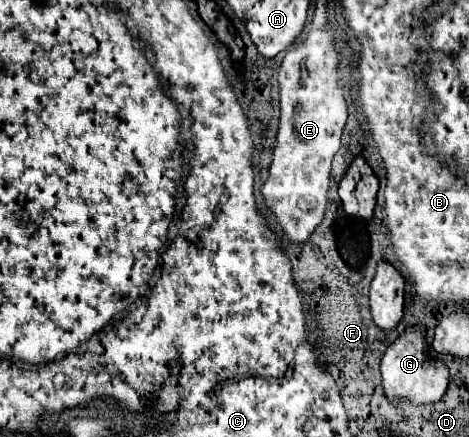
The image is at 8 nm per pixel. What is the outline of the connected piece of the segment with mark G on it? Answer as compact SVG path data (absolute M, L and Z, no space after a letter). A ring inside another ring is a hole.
M405 332L391 342L391 346L387 348L381 360L381 376L383 376L385 396L393 404L397 402L431 404L445 394L449 386L449 370L437 354L433 352L429 354L429 352L431 352L429 344L425 342L425 336L419 332Z

